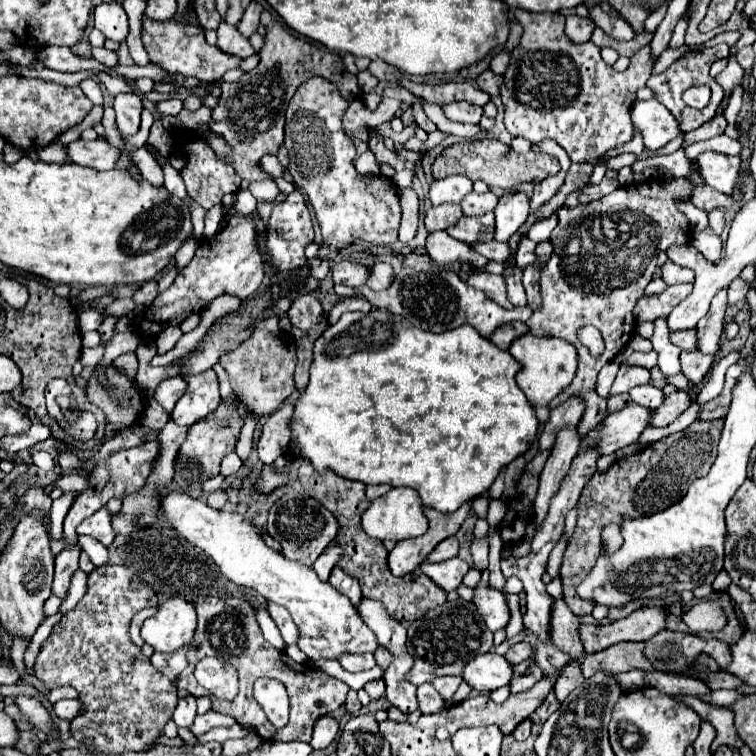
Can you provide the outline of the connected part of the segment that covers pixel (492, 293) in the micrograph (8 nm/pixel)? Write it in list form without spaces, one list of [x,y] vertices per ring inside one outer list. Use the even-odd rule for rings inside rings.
[[[472,273],[468,277],[468,285],[484,291],[492,301],[496,301],[504,309],[512,309],[514,305],[508,301],[506,293],[506,281],[502,275],[490,275],[490,273]]]

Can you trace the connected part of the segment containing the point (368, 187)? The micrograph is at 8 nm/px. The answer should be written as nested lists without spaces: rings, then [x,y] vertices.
[[[312,75],[304,83],[298,85],[290,105],[286,109],[286,137],[284,147],[288,149],[288,171],[298,185],[310,199],[314,207],[316,219],[320,223],[320,231],[324,237],[324,245],[318,251],[318,257],[328,255],[334,249],[346,249],[356,239],[368,241],[370,245],[392,245],[398,241],[398,227],[400,227],[400,205],[398,205],[398,189],[388,177],[378,175],[362,175],[354,167],[354,143],[344,133],[342,115],[346,111],[346,99],[342,99],[336,85],[320,75]]]

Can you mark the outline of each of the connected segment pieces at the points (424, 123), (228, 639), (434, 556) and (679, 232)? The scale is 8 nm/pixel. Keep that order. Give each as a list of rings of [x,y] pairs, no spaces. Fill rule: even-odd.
[[[414,103],[412,105],[412,111],[414,111],[414,121],[424,129],[424,131],[436,131],[436,125],[426,117],[426,113],[422,111],[422,105],[420,103]]]
[[[198,597],[194,607],[198,613],[198,629],[194,635],[194,643],[190,643],[190,647],[184,647],[168,657],[164,653],[154,653],[150,657],[150,661],[176,687],[184,687],[184,689],[188,687],[186,683],[190,679],[194,679],[194,675],[192,675],[194,665],[202,657],[218,657],[218,659],[230,663],[240,673],[240,693],[234,697],[234,701],[222,701],[210,696],[214,711],[234,717],[240,725],[254,729],[262,739],[308,743],[312,739],[314,721],[326,713],[336,711],[346,701],[346,693],[348,693],[346,683],[326,675],[320,669],[312,669],[312,667],[308,667],[308,675],[306,675],[302,663],[292,661],[286,653],[280,653],[262,637],[260,625],[256,621],[256,609],[246,599],[240,599],[240,605],[232,605],[222,597]],[[258,677],[274,677],[286,685],[288,695],[290,695],[290,723],[284,729],[276,729],[266,719],[266,715],[258,707],[258,703],[254,701],[252,685]]]
[[[448,537],[434,547],[434,551],[426,557],[426,563],[440,563],[440,561],[452,559],[452,557],[456,557],[456,553],[458,553],[458,539]]]
[[[692,161],[688,177],[632,183],[618,187],[614,193],[588,205],[558,209],[560,223],[550,237],[556,249],[550,255],[540,279],[542,309],[536,311],[526,321],[526,325],[536,337],[560,337],[578,349],[578,375],[574,383],[558,399],[554,399],[554,403],[548,405],[548,409],[566,403],[570,397],[578,397],[586,405],[584,415],[576,427],[580,439],[584,439],[608,415],[606,399],[596,393],[596,377],[598,371],[610,359],[614,359],[634,335],[636,321],[632,317],[632,307],[642,297],[644,287],[652,279],[654,251],[690,243],[690,221],[682,211],[678,211],[676,201],[690,201],[696,185],[704,185],[704,179],[696,161]],[[572,237],[574,249],[568,249]],[[582,325],[598,327],[606,339],[606,351],[594,363],[590,363],[590,355],[576,337],[576,329]]]

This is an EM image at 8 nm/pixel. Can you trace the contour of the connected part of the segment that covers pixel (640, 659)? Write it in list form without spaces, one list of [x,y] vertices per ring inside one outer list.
[[[628,641],[628,643],[616,643],[600,653],[586,655],[582,659],[582,671],[584,677],[592,677],[598,669],[602,671],[612,671],[612,673],[622,673],[622,671],[632,671],[632,669],[644,669],[650,671],[654,665],[650,659],[644,655],[644,641]]]

